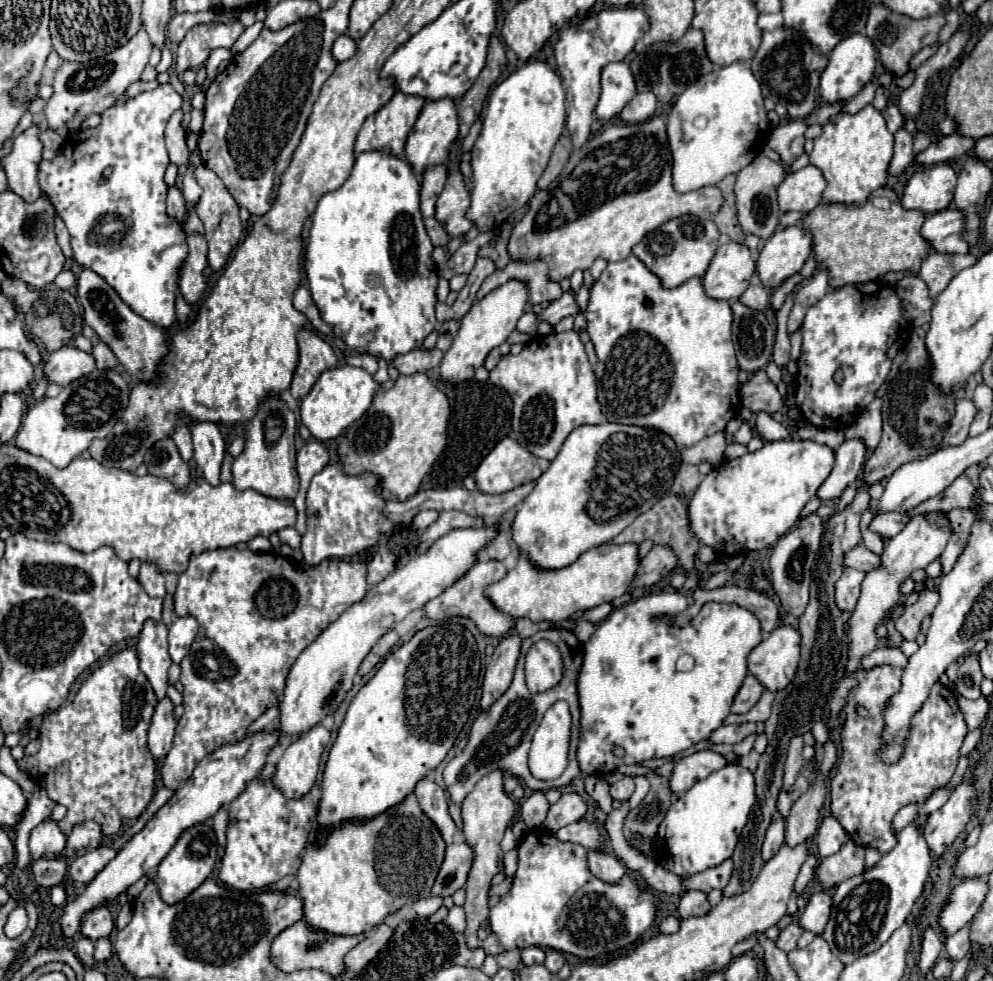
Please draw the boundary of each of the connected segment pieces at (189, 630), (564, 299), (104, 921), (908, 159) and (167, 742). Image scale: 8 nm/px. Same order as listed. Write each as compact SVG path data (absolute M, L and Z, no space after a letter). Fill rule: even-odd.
M180 617L168 629L168 645L170 645L170 659L180 663L182 657L188 653L194 637L198 633L198 623L194 617Z
M566 291L560 299L552 301L542 313L540 313L540 321L548 321L550 325L556 325L560 319L568 317L568 315L576 315L580 309L578 309L578 303L576 303L576 297L572 291Z
M102 905L102 907L94 909L92 913L88 913L88 917L82 923L80 933L82 933L82 937L88 937L88 939L96 941L100 937L110 937L112 927L114 927L112 925L112 915L106 909L106 905Z
M902 127L894 133L894 157L890 163L890 175L902 173L910 163L914 161L914 149L912 149L912 137Z
M164 697L164 701L160 701L156 705L152 725L148 731L148 749L154 759L164 759L168 755L168 751L172 749L174 729L176 729L172 709L174 709L174 705L170 703L168 697Z

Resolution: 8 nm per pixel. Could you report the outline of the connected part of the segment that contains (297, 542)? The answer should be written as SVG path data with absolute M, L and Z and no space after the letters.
M287 527L278 532L281 543L286 543L294 549L301 545L301 536L296 533L294 527Z

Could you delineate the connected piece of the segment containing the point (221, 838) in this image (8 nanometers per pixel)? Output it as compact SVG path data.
M222 807L216 815L214 815L214 831L216 831L216 839L218 839L218 863L224 855L224 845L226 845L226 825L228 825L228 813Z

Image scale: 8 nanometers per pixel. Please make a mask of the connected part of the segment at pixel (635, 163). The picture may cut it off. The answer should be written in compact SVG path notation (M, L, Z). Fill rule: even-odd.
M652 117L650 121L636 125L612 125L604 129L600 135L590 139L586 147L574 153L560 177L548 187L548 191L540 191L534 195L534 203L530 199L530 209L524 219L514 227L508 253L512 261L532 261L544 259L548 263L550 281L560 283L570 277L576 269L590 269L596 259L604 261L624 261L632 247L642 241L646 233L660 227L662 223L682 217L682 215L712 215L722 205L722 193L718 187L698 189L692 193L676 193L670 183L670 153L666 141L666 127L662 117Z

